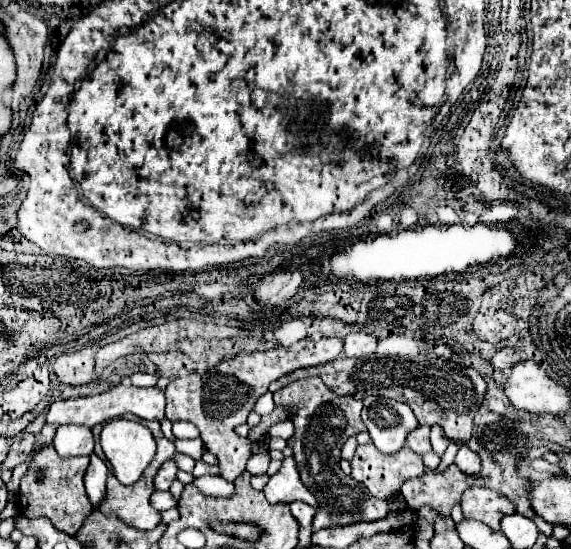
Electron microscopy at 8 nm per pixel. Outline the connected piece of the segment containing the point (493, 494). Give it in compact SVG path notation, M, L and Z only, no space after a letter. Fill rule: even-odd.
M469 489L463 493L463 515L465 519L479 519L491 529L499 529L501 517L515 513L515 505L501 493L491 489Z

